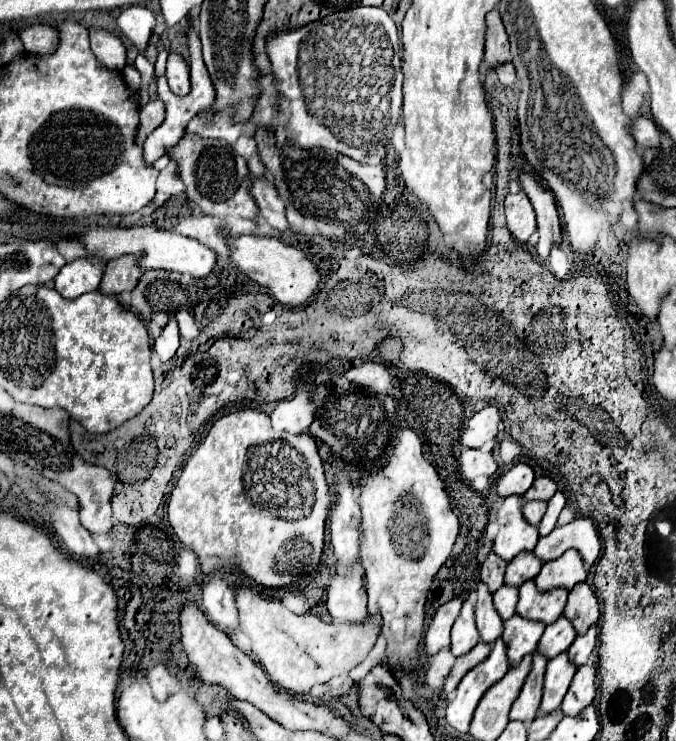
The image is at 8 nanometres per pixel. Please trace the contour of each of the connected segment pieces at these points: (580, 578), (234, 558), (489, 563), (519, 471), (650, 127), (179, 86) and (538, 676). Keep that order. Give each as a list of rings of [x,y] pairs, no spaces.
[[[567,550],[561,558],[543,564],[541,572],[535,578],[535,586],[539,592],[549,592],[555,588],[571,590],[575,584],[585,582],[587,570],[585,564],[575,550]]]
[[[247,408],[247,410],[239,410],[239,412],[227,414],[221,420],[217,420],[213,424],[213,428],[209,430],[205,442],[191,456],[191,460],[187,462],[183,474],[179,476],[179,480],[177,480],[177,484],[175,484],[173,492],[171,492],[171,498],[169,498],[169,524],[175,530],[175,536],[187,548],[191,548],[197,554],[201,570],[205,574],[211,574],[213,570],[237,566],[245,576],[249,576],[257,584],[279,588],[279,586],[287,586],[287,584],[295,582],[303,574],[309,574],[309,572],[317,570],[319,558],[321,558],[321,552],[323,552],[323,532],[325,532],[325,520],[327,520],[327,514],[329,514],[329,506],[331,506],[331,496],[329,496],[329,488],[327,488],[327,482],[325,482],[321,458],[317,454],[315,438],[309,436],[309,434],[277,432],[277,430],[273,430],[271,420],[269,420],[267,414]]]
[[[491,552],[485,560],[485,564],[481,565],[481,580],[489,586],[489,592],[495,594],[499,590],[499,586],[503,584],[503,574],[505,574],[505,566],[507,562],[501,560],[499,556],[495,556],[495,552]]]
[[[515,464],[509,472],[505,472],[497,484],[495,484],[495,492],[501,496],[501,498],[507,498],[511,494],[517,494],[517,496],[523,496],[531,484],[535,480],[535,474],[533,474],[533,468],[527,466],[527,464]]]
[[[637,116],[635,122],[631,122],[629,128],[633,140],[637,142],[637,146],[641,148],[649,148],[649,146],[659,146],[659,128],[655,126],[653,120]]]
[[[171,52],[167,60],[167,78],[169,78],[169,88],[177,96],[187,96],[191,90],[189,82],[189,66],[181,54]]]
[[[533,654],[533,668],[523,684],[521,694],[513,702],[509,720],[521,720],[521,722],[531,722],[537,716],[539,704],[541,704],[541,692],[543,692],[543,674],[545,674],[545,664],[547,660],[543,656]]]

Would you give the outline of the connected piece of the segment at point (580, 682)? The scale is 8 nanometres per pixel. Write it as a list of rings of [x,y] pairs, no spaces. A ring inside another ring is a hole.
[[[585,664],[579,668],[561,704],[561,710],[565,712],[565,716],[579,716],[579,712],[583,712],[583,708],[587,708],[593,702],[595,674],[597,674],[595,664]]]

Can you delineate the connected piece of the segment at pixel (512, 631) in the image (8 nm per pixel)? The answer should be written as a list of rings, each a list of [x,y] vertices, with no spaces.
[[[513,616],[505,622],[505,632],[503,632],[503,642],[507,646],[507,658],[509,666],[517,666],[525,654],[533,654],[539,642],[539,636],[543,634],[545,624],[525,620],[521,616]]]

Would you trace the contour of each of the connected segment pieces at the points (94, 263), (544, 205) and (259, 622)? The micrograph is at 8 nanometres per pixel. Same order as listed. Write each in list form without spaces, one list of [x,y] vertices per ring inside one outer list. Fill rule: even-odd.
[[[79,258],[65,264],[55,276],[55,290],[63,298],[77,298],[99,288],[99,282],[105,272],[105,262],[95,258]]]
[[[519,172],[519,184],[529,196],[535,214],[537,214],[537,258],[539,262],[545,262],[549,256],[549,250],[553,244],[561,242],[561,222],[559,212],[555,204],[555,196],[549,188],[545,188],[537,178],[533,178],[529,172]]]
[[[235,584],[239,628],[251,640],[251,650],[273,682],[291,694],[307,694],[315,684],[325,684],[341,672],[349,672],[365,660],[379,636],[379,616],[371,616],[367,624],[331,622],[325,624],[313,614],[293,614],[279,600],[265,600],[251,584]],[[321,638],[331,638],[331,646],[315,646]]]

